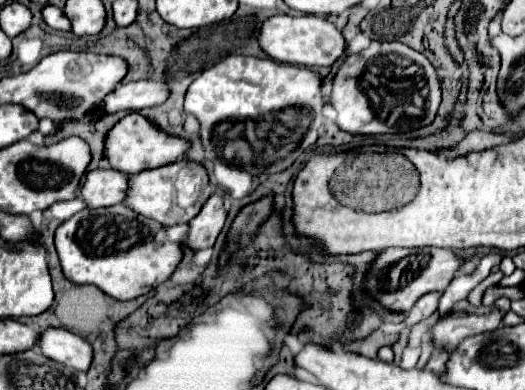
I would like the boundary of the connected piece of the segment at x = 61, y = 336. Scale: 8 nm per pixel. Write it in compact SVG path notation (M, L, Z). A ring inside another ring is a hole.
M66 328L42 330L36 346L44 356L66 364L72 370L88 370L92 362L92 346Z

